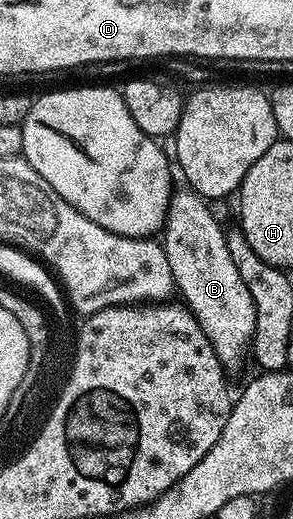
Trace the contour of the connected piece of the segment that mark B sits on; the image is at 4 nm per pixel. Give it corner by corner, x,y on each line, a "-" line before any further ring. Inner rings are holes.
181,186
179,190
177,188
169,197
163,243
176,291
179,296
181,292
182,298
185,299
182,300
184,305
199,322
203,334
207,334
207,342
211,342
221,365
232,370
237,360
247,356
247,349
250,347
255,330
255,302
251,302
251,290
247,290
247,285
243,283
243,277
239,275
239,269
231,258
231,250
227,250
226,229
221,229
220,222
213,217
213,212
208,207
212,208
205,197
194,192
192,188
188,186

